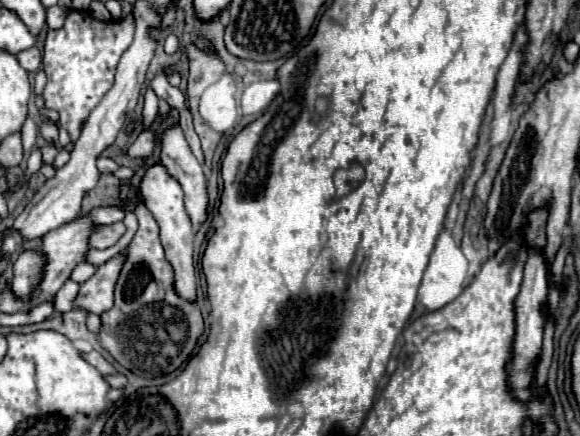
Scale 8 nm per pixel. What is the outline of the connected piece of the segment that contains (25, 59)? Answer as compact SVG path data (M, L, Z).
M31 46L31 48L23 50L23 52L19 52L17 60L27 72L37 72L41 68L41 52L37 50L37 46Z

